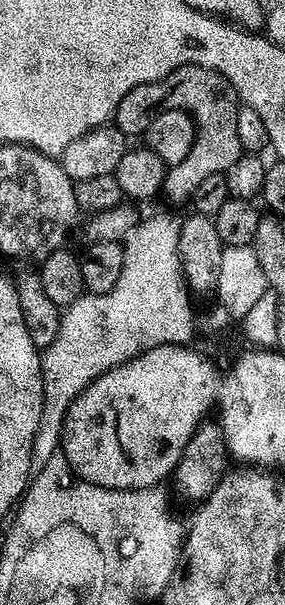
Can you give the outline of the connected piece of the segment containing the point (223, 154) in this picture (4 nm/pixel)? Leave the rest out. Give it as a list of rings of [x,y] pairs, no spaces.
[[[181,66],[168,76],[152,84],[140,84],[120,100],[113,121],[119,127],[127,128],[133,122],[145,124],[165,110],[185,110],[196,123],[194,141],[202,150],[218,150],[218,174],[225,174],[226,162],[236,164],[244,153],[240,136],[236,132],[236,116],[240,99],[232,84],[223,74],[203,66]]]

